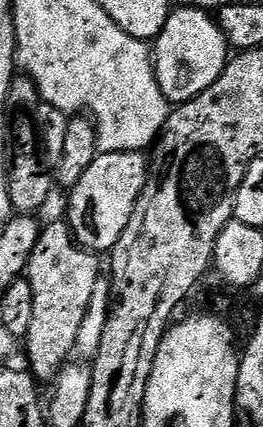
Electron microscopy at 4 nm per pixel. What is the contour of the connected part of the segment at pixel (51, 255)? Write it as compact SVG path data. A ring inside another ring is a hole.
M66 221L51 222L44 225L39 231L39 242L33 248L33 256L29 260L25 271L33 292L33 320L30 321L28 334L25 337L27 344L27 358L31 361L29 370L40 383L51 384L59 377L59 371L68 365L69 356L76 353L78 332L86 312L90 308L93 297L93 284L96 283L101 267L94 253L83 249L75 240L70 225Z

